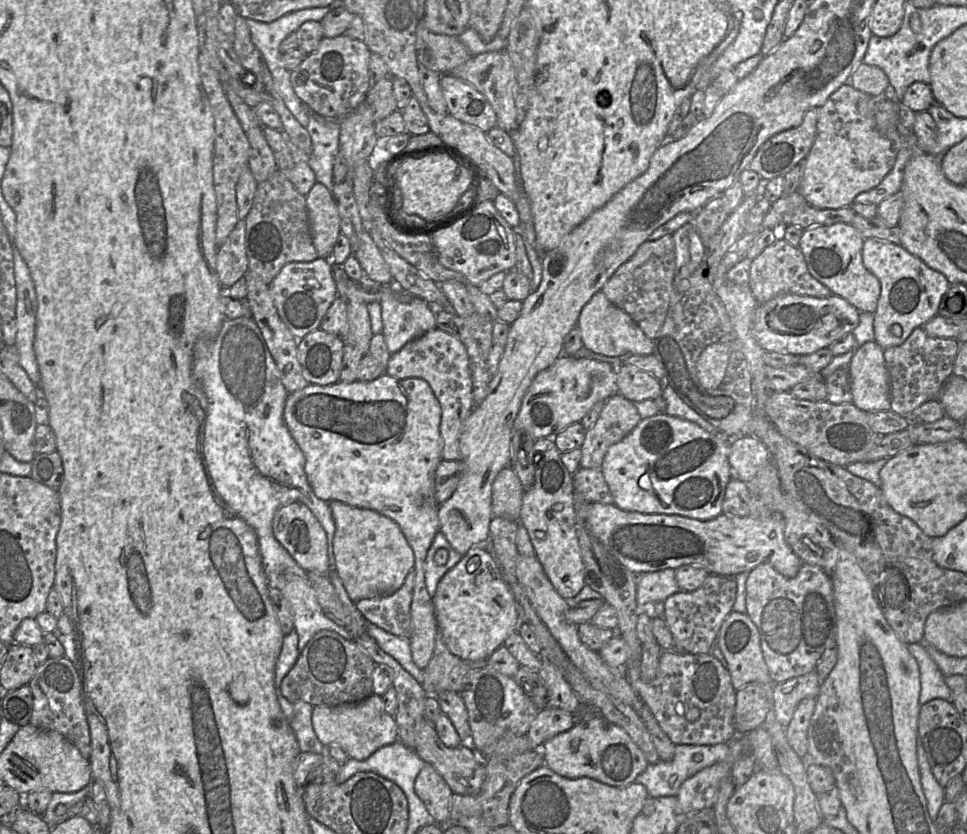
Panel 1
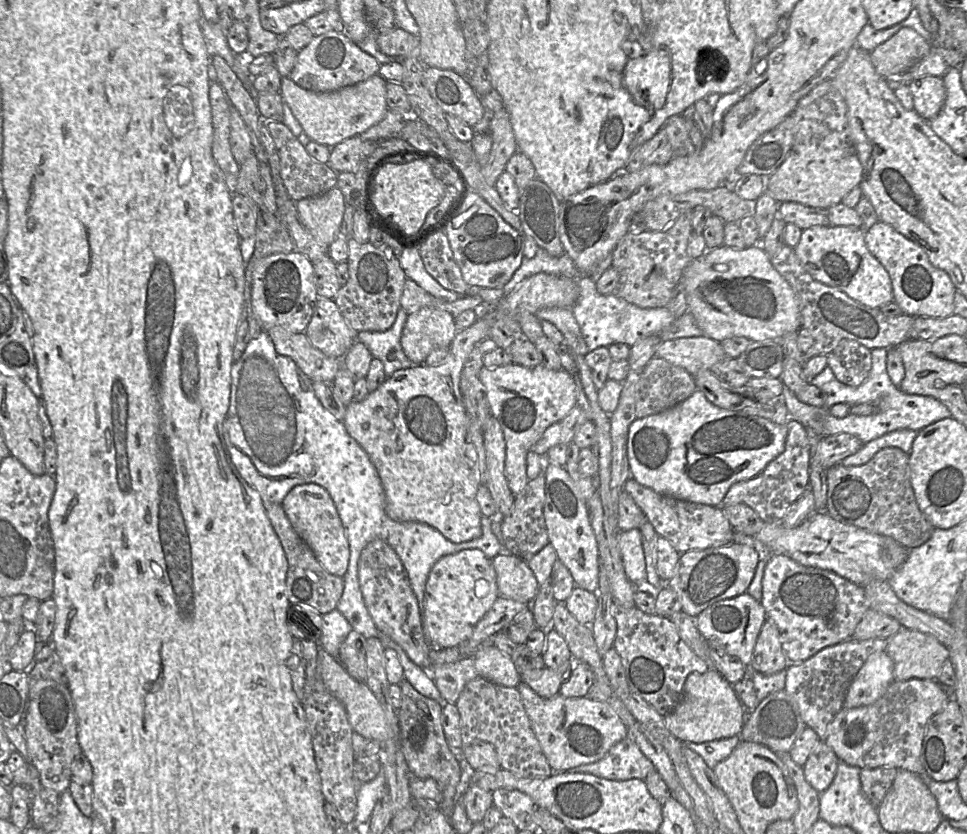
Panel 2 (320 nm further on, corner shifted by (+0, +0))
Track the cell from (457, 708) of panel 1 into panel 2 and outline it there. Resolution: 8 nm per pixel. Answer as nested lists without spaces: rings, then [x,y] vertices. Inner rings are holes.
[[[376,539],[364,547],[358,561],[358,580],[364,603],[378,630],[396,642],[417,666],[429,669],[432,647],[423,633],[417,599],[401,560],[386,542]]]

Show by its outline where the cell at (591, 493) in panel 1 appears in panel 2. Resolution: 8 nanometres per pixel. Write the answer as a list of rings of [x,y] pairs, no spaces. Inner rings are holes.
[[[630,478],[624,490],[633,498],[659,536],[668,540],[677,552],[726,546],[733,542],[735,531],[728,521],[722,506],[710,506],[680,500],[659,494]]]

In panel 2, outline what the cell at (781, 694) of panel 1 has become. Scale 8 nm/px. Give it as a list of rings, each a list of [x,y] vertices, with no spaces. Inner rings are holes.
[[[849,638],[828,646],[801,663],[790,663],[786,668],[784,691],[792,697],[804,724],[824,740],[828,724],[843,707],[847,690],[869,656],[885,651],[887,640],[882,638],[856,640]]]

